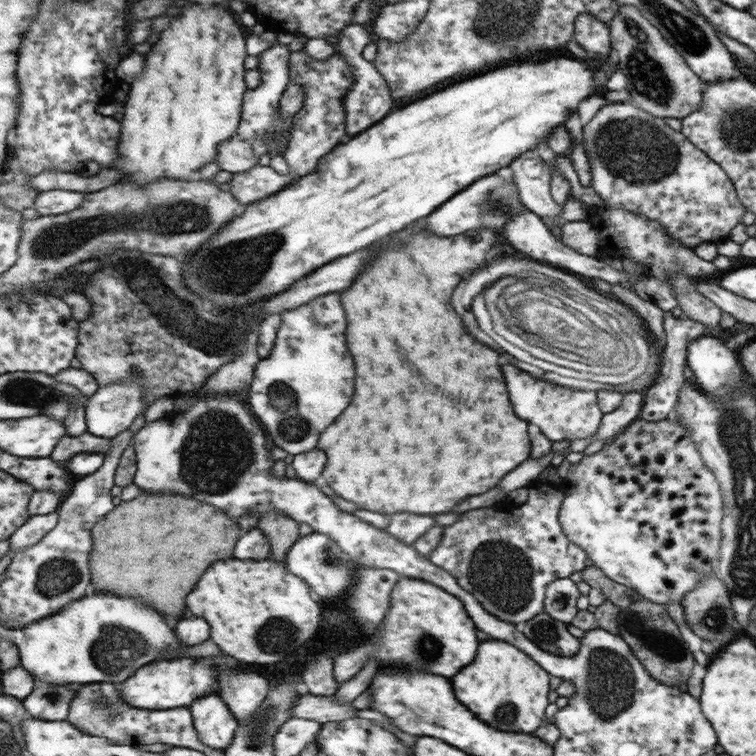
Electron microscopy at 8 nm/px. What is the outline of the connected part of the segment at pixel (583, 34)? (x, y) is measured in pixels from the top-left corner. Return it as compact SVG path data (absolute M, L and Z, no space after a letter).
M579 14L576 18L573 40L583 50L595 52L595 56L603 58L611 47L609 25L601 22L592 14Z

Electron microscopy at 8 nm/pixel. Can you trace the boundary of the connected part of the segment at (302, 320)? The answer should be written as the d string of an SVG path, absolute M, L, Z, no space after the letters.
M339 294L319 296L311 304L283 311L283 323L269 358L255 366L253 384L246 393L253 415L269 430L277 447L289 454L317 448L321 432L351 402L353 360L345 346L345 316Z

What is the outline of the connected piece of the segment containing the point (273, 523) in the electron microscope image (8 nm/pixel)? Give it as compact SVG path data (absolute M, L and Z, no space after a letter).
M269 513L259 518L257 527L269 538L271 556L277 562L285 562L289 550L300 540L299 523L282 513Z

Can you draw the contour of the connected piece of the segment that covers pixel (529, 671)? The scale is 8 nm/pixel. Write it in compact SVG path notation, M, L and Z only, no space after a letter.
M487 640L481 644L481 656L477 656L465 672L457 672L457 676L451 678L453 688L457 688L461 704L471 712L477 712L485 724L493 724L493 728L501 728L501 732L529 734L543 724L549 690L550 674L535 662L511 644Z

